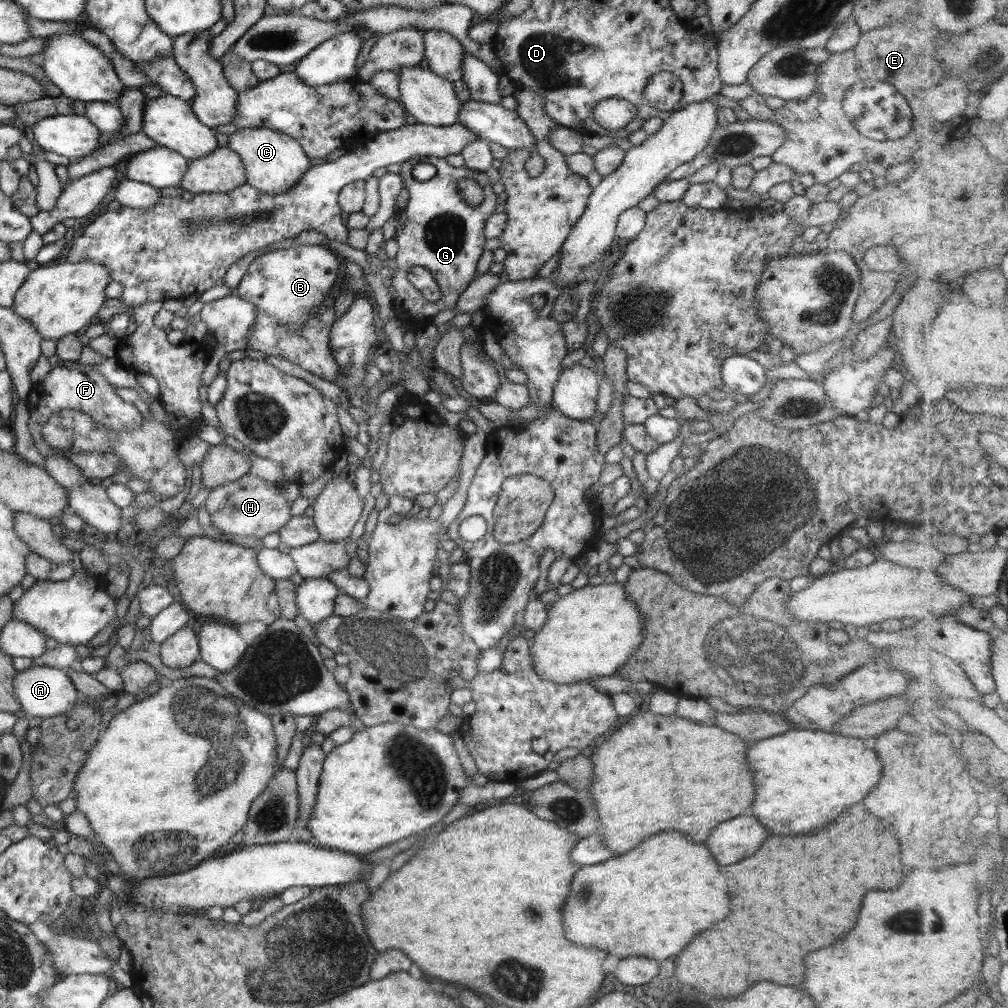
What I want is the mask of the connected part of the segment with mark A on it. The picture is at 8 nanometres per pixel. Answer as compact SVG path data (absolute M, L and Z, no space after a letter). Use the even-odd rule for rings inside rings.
M45 665L27 666L25 670L16 671L13 685L15 697L20 701L20 710L23 710L24 716L33 723L64 713L75 702L79 694L68 679L64 669L51 668Z

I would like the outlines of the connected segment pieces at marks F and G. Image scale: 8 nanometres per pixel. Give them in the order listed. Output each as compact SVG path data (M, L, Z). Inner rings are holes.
M59 363L48 372L43 380L33 383L25 399L29 415L27 426L29 428L29 436L33 439L33 445L39 451L40 456L45 456L49 453L49 449L41 437L41 427L51 413L61 409L82 412L90 416L93 422L98 425L111 427L113 432L137 430L144 420L142 414L133 404L127 403L115 395L114 389L96 371L95 365L77 365L73 370L67 370Z
M410 156L404 160L399 167L398 175L401 177L402 186L407 191L408 201L405 208L400 208L397 216L397 226L394 233L394 239L398 244L398 251L394 256L392 267L395 272L393 279L388 279L387 285L394 295L393 312L395 317L406 324L407 330L414 332L421 331L426 325L431 324L431 321L438 312L443 310L453 309L457 302L459 295L463 292L465 287L474 279L474 272L477 261L481 256L483 250L483 222L494 212L496 193L492 191L491 183L487 179L485 173L472 171L470 168L463 169L463 167L453 167L445 161L445 157L437 158L434 156ZM421 159L425 159L426 163L432 164L436 168L436 173L433 178L425 182L417 182L412 176L412 166L419 164ZM464 178L474 180L483 191L483 200L471 206L466 203L466 200L461 196L457 183ZM420 266L429 270L432 274L433 280L437 283L441 297L437 302L426 302L415 291L415 287L409 284L406 278L406 272L409 267Z

